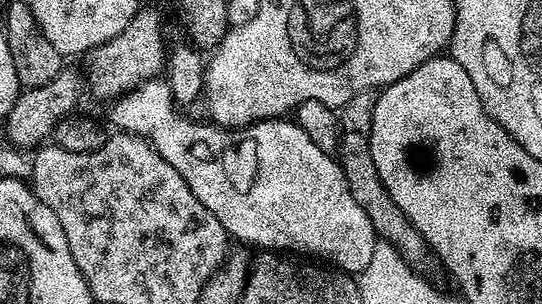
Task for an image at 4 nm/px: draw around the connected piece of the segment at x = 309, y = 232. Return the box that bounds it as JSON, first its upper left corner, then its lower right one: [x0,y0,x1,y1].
[108,79,379,275]

